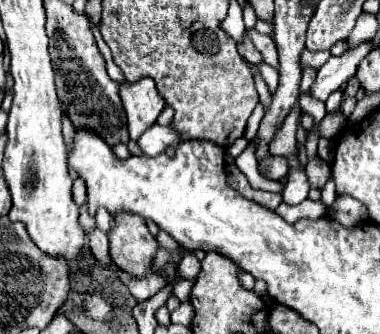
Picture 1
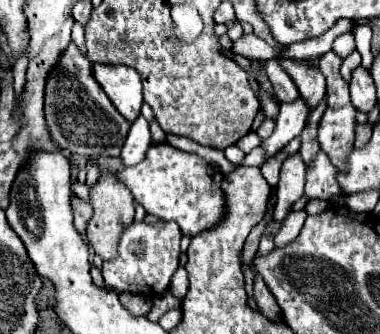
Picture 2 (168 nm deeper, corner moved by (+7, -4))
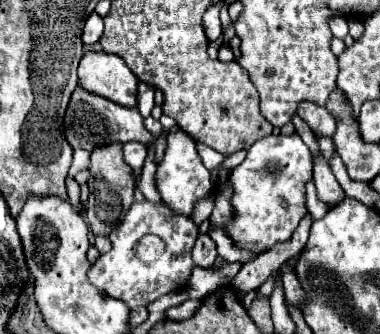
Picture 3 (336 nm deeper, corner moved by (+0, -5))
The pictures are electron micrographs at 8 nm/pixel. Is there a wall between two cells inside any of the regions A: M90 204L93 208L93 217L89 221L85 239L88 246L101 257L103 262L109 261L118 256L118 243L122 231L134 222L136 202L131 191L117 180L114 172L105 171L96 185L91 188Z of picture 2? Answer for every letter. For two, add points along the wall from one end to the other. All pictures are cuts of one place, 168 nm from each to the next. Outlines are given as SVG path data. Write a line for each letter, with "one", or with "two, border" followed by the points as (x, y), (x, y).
A: one

